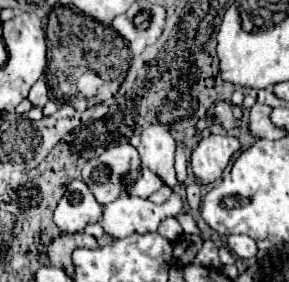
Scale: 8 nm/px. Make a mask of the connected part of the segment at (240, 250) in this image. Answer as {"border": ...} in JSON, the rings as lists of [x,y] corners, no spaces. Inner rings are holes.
{"border":[[[231,235],[227,239],[227,245],[241,259],[255,257],[255,253],[257,253],[257,243],[251,237],[247,237],[247,235]]]}

